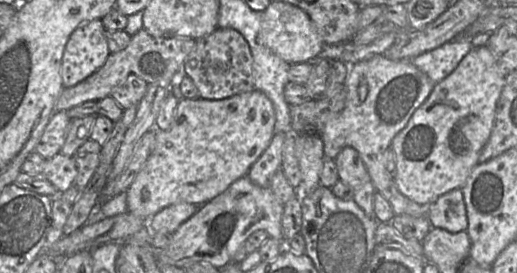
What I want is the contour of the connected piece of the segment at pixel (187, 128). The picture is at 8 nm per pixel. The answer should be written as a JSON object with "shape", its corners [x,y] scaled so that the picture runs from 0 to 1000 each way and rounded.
{"shape":[[[497,326],[427,366],[346,366],[329,473],[302,484],[294,553],[246,696],[248,773],[288,806],[319,758],[340,744],[395,751],[439,696],[458,656],[478,641],[484,612],[520,535],[532,491],[532,451],[526,370]]]}

